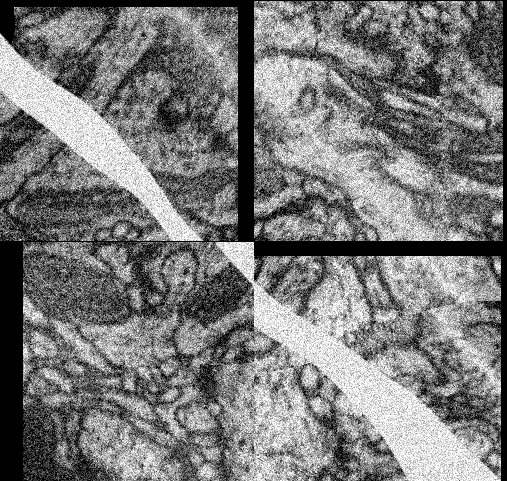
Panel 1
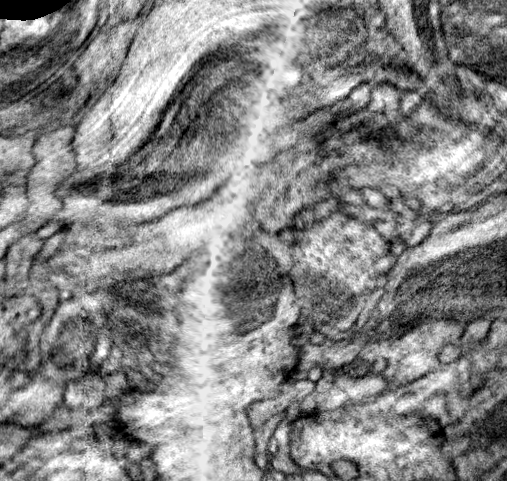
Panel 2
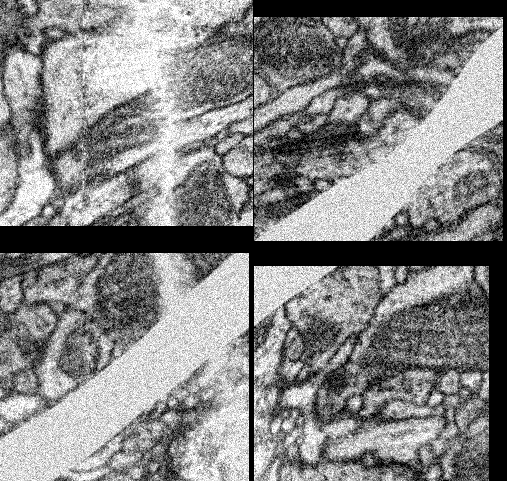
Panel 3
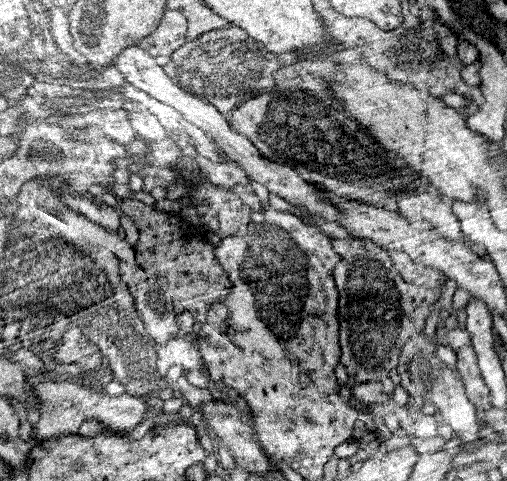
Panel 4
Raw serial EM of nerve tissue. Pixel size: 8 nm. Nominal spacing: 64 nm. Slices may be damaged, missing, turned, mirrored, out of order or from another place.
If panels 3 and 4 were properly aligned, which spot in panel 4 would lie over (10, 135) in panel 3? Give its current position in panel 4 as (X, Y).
(499, 170)

